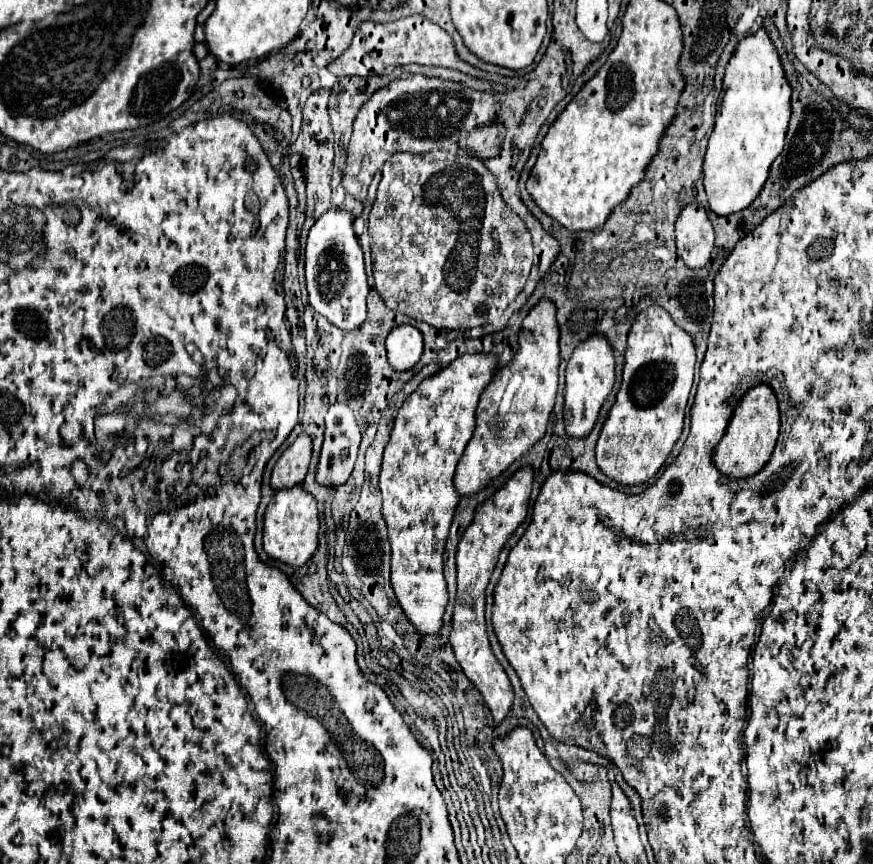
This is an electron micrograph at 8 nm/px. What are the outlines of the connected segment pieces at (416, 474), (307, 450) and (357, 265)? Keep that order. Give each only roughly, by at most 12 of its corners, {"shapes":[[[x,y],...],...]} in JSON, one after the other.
{"shapes":[[[464,354],[398,410],[380,470],[392,586],[440,634],[454,472],[496,354]],[[300,434],[278,458],[272,488],[304,482],[312,440]],[[328,210],[306,242],[310,306],[350,332],[368,282],[352,216]]]}

